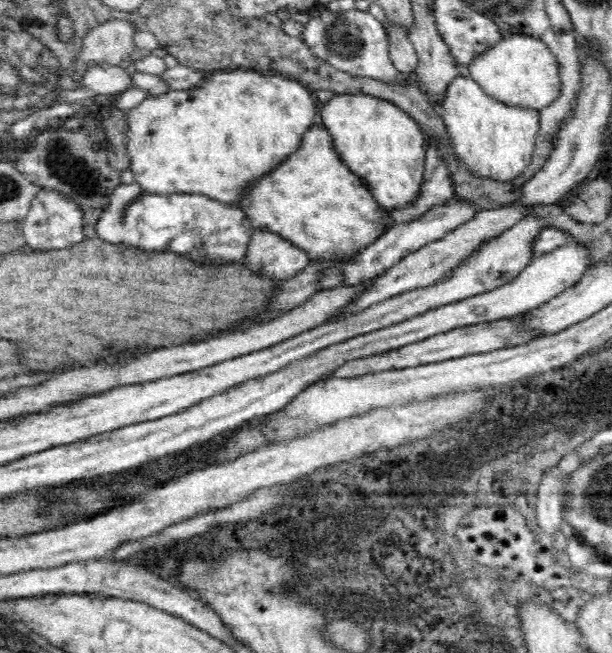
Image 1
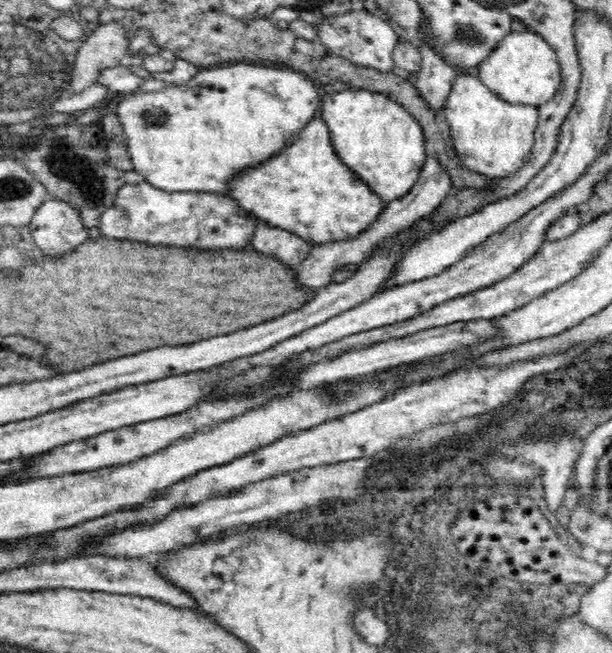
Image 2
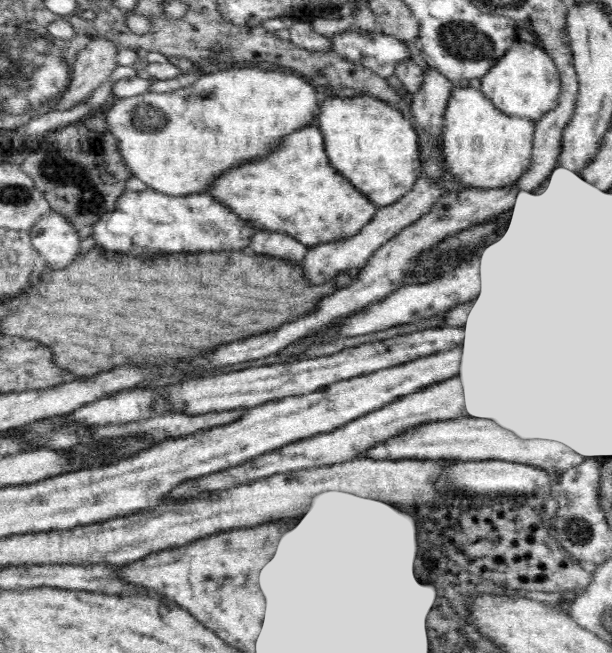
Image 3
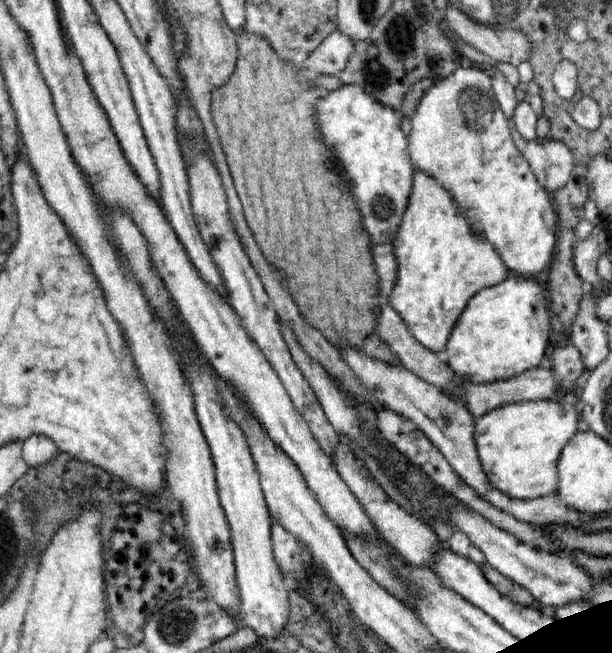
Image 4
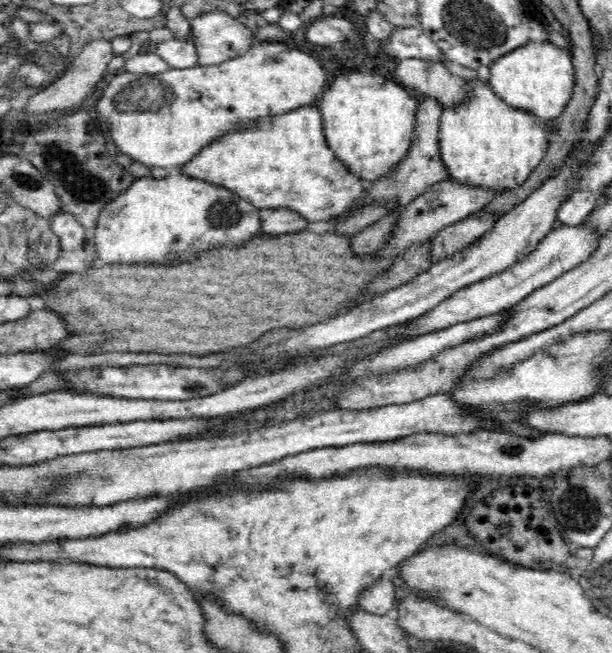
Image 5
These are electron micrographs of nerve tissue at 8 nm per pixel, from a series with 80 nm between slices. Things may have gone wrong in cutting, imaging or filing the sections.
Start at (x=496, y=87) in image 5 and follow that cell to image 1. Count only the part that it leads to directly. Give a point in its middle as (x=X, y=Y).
(x=521, y=71)

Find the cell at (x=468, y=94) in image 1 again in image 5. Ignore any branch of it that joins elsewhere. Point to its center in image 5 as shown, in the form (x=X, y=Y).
(x=484, y=144)

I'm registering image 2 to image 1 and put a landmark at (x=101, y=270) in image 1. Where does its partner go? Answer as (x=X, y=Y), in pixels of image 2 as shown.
(x=105, y=267)

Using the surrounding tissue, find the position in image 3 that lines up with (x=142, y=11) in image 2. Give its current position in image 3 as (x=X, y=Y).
(x=140, y=15)

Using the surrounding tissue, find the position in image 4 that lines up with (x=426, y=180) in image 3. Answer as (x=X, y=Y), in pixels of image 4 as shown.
(x=480, y=397)

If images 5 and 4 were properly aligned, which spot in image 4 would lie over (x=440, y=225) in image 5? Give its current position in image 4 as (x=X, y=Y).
(x=419, y=422)

